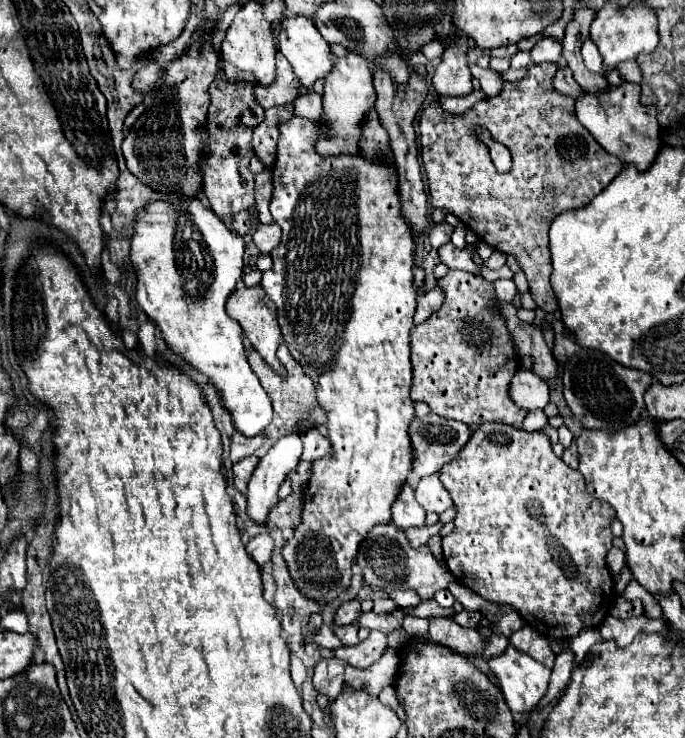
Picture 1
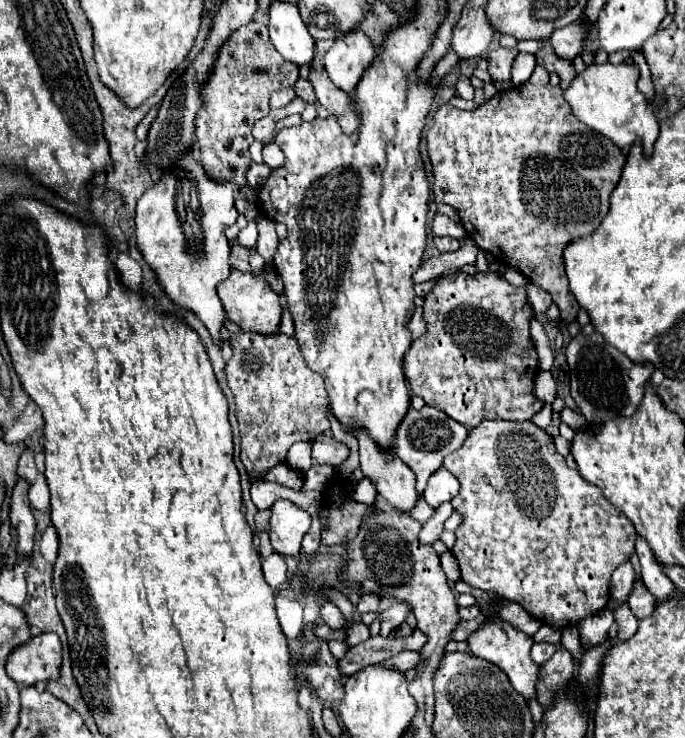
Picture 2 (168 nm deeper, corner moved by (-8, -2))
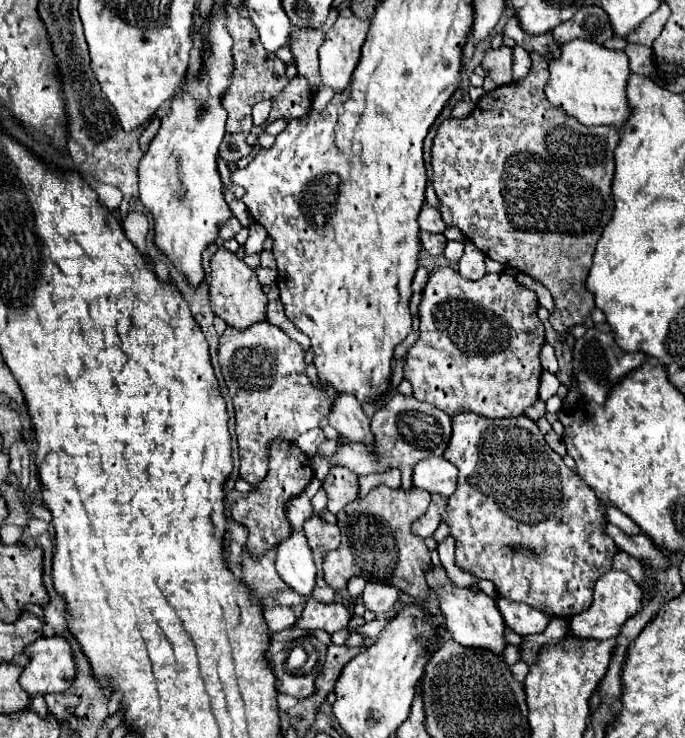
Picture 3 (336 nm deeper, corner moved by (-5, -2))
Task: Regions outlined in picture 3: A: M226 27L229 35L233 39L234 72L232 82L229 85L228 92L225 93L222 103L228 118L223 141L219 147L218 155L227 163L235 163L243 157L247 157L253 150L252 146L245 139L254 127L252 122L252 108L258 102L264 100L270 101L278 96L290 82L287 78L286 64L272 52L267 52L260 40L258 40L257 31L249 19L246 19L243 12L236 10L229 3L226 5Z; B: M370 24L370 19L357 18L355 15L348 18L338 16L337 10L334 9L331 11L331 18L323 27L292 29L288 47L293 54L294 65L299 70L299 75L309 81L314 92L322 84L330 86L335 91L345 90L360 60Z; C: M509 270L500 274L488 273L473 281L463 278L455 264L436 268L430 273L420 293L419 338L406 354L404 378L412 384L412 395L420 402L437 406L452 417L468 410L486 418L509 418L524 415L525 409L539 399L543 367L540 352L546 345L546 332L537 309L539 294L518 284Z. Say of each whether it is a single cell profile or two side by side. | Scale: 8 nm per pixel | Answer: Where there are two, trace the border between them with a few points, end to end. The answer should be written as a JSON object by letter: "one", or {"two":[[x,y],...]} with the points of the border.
{"A":"one","B":{"two":[[338,16],[325,32],[324,40],[317,50],[317,67],[322,83]]},"C":"one"}

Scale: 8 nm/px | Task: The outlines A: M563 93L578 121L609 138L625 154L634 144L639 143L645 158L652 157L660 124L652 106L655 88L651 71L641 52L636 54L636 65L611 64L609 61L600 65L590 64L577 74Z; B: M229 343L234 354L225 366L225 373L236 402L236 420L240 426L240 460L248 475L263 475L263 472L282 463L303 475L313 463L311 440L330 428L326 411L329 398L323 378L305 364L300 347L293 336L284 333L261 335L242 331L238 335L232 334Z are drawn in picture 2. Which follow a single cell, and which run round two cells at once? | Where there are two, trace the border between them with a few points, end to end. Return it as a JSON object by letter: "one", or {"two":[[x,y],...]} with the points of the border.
{"A":{"two":[[636,65],[638,70],[637,88],[651,104]]},"B":{"two":[[310,442],[306,440],[296,441],[287,450],[284,462]]}}

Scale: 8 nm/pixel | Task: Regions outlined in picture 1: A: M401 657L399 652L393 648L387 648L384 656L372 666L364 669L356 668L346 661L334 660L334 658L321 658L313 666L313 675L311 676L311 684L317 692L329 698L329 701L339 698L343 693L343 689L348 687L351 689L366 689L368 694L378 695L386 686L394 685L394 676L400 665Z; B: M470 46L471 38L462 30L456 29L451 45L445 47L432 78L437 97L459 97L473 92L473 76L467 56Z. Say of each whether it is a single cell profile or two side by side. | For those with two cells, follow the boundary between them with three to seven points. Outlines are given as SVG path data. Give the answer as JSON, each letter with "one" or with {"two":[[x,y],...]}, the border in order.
{"A":"one","B":"one"}

